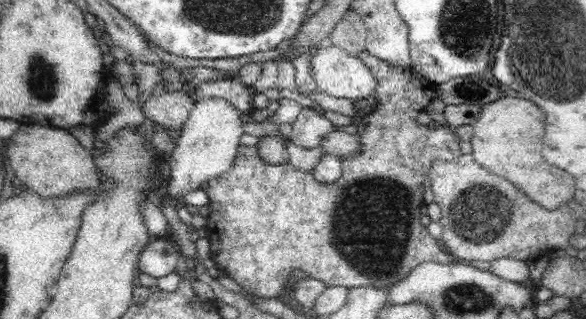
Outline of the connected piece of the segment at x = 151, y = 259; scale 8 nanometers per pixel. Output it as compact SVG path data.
M153 238L140 253L137 270L159 279L175 270L178 257L178 249L171 244L170 240Z

